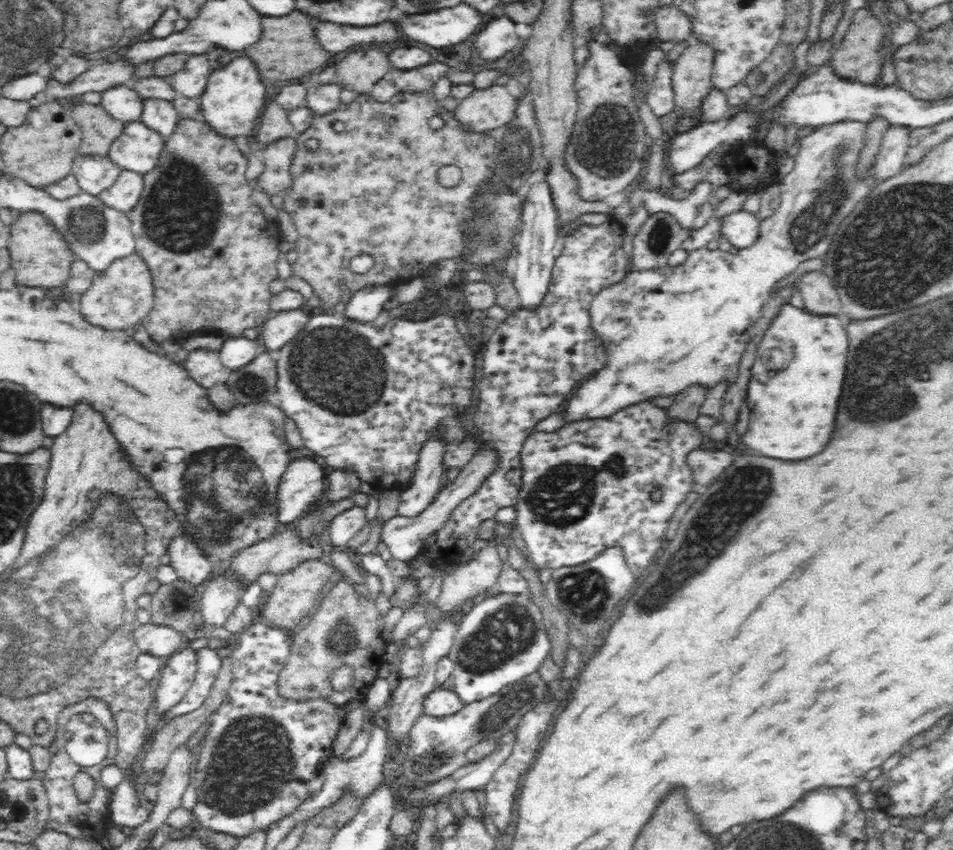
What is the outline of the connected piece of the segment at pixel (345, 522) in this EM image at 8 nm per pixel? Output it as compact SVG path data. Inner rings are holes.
M355 504L353 508L344 510L344 512L332 518L328 527L332 548L337 549L346 546L351 538L360 533L364 524L366 524L364 509Z

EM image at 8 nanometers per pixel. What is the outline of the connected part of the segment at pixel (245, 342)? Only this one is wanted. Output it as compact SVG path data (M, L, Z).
M246 337L226 338L220 348L219 356L222 365L231 371L241 369L253 362L264 348L258 339Z

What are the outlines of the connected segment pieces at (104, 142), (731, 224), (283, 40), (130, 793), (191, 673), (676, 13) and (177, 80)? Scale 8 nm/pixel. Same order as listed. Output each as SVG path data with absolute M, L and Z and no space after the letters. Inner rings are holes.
M80 104L71 112L83 133L78 153L107 157L111 146L124 131L125 122L117 121L101 104Z
M740 210L728 214L720 221L720 234L727 238L736 248L746 248L759 239L759 228L762 220L752 212Z
M292 12L284 18L262 16L262 38L254 46L244 50L244 54L254 58L262 78L272 78L272 80L274 78L276 80L300 78L312 70L324 66L332 58L332 54L320 46L314 26L310 24L310 18L302 12ZM300 64L304 64L304 66L300 66Z
M123 779L113 789L109 804L110 819L123 826L138 826L148 820L149 809L139 801L135 783L132 779Z
M187 646L166 658L161 674L153 682L155 686L157 714L178 705L193 687L198 670L197 651Z
M672 4L660 6L655 12L654 22L661 42L678 44L690 40L693 34L691 20Z
M207 53L190 55L185 69L172 74L167 80L170 87L190 100L200 100L206 91L209 77L214 69L210 67Z

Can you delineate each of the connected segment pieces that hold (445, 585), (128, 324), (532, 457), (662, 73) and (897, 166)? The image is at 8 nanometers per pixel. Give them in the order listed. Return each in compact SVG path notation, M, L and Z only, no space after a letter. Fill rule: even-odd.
M494 537L479 551L476 558L467 562L466 566L462 566L462 568L458 568L458 570L454 570L452 574L446 576L444 582L442 582L442 591L438 594L438 602L435 607L446 613L447 616L461 614L475 601L483 598L486 590L490 590L490 587L498 582L498 578L502 574L503 562L500 559L500 554L498 554L497 546L507 543Z
M138 254L119 258L101 272L96 272L90 288L80 297L80 310L88 322L106 330L129 330L140 323L154 306L155 288L151 270Z
M650 400L639 402L638 404L619 410L616 414L608 418L592 419L584 418L584 420L572 420L564 425L560 430L554 432L533 432L527 439L521 450L522 457L522 488L518 495L518 502L514 508L517 517L514 525L520 530L521 536L528 548L529 560L532 561L538 570L558 569L566 566L577 566L596 560L598 556L602 556L604 550L616 547L621 548L626 565L635 578L644 576L644 572L650 571L650 566L654 564L654 556L656 552L661 552L668 540L665 536L669 529L669 520L673 517L677 506L686 500L686 497L695 489L698 489L693 479L693 471L687 461L689 452L696 450L702 444L704 435L696 429L694 422L685 423L676 421L671 427L666 425L666 412L663 408L656 408L650 404ZM660 488L662 490L661 501L652 500L652 490Z
M666 60L662 62L658 66L658 72L647 96L648 105L658 117L672 113L675 108L671 82L672 72L672 64Z
M888 124L880 150L875 158L875 176L884 180L894 176L906 165L912 128L903 124Z

